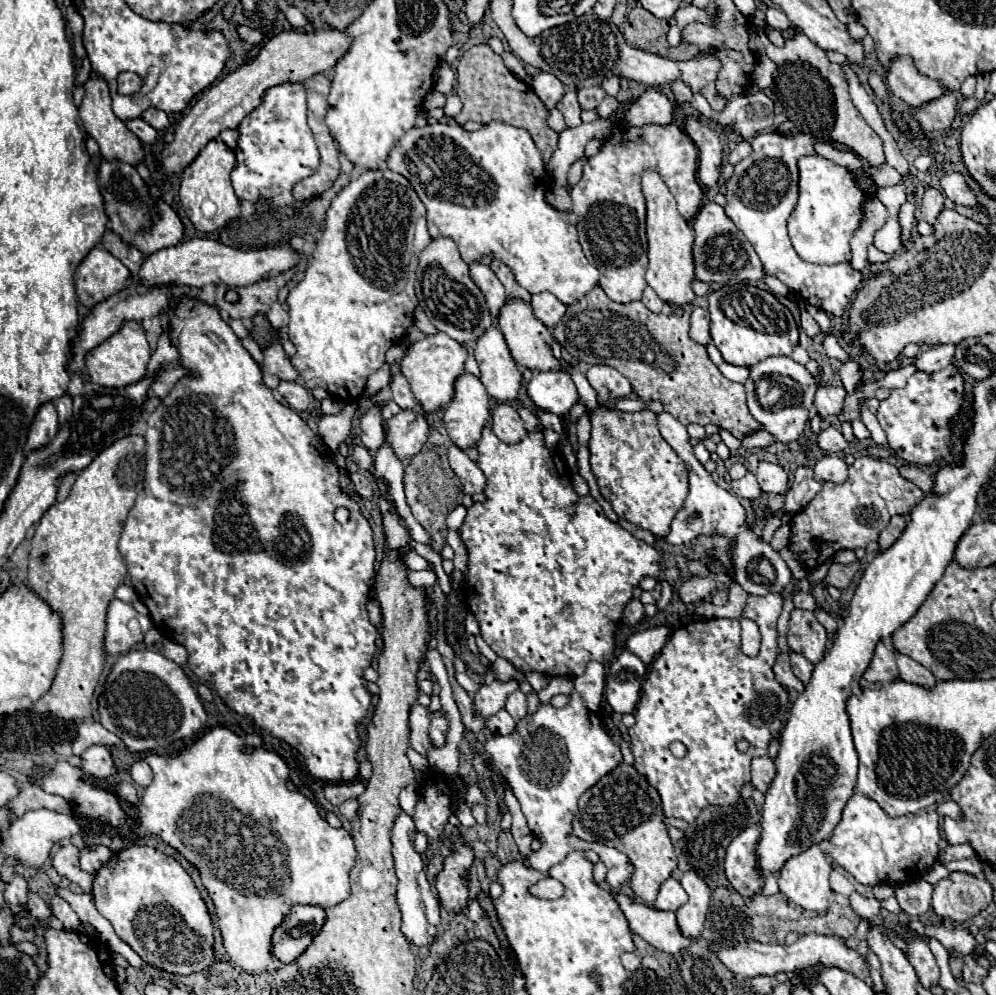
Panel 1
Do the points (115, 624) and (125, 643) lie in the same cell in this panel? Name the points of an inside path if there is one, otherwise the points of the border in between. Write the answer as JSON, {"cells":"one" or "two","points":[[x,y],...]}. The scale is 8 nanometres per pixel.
{"cells":"one","points":[[124,633]]}

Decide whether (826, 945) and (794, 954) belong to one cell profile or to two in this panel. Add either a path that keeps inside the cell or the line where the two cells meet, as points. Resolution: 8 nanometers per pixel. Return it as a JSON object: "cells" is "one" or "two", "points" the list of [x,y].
{"cells":"one","points":[[810,952]]}

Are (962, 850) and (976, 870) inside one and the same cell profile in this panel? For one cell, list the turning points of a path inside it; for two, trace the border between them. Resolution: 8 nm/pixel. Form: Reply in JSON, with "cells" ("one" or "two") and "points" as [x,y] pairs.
{"cells":"two","points":[[943,863],[948,863],[954,860],[972,859],[976,857]]}

